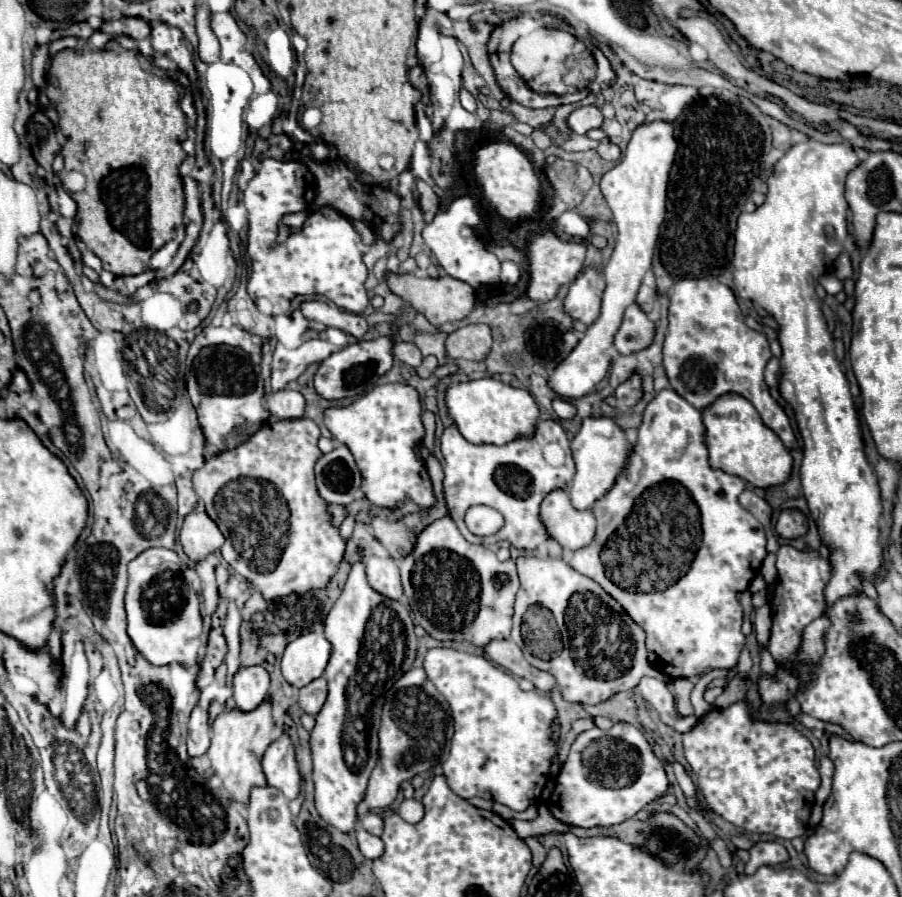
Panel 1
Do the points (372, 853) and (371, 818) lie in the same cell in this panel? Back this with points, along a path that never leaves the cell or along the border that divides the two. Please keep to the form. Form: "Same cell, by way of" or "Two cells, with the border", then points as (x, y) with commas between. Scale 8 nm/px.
Two cells, with the border (359, 827), (362, 827), (364, 830), (367, 830), (369, 833), (371, 833), (371, 835), (376, 835), (377, 837), (380, 837)

